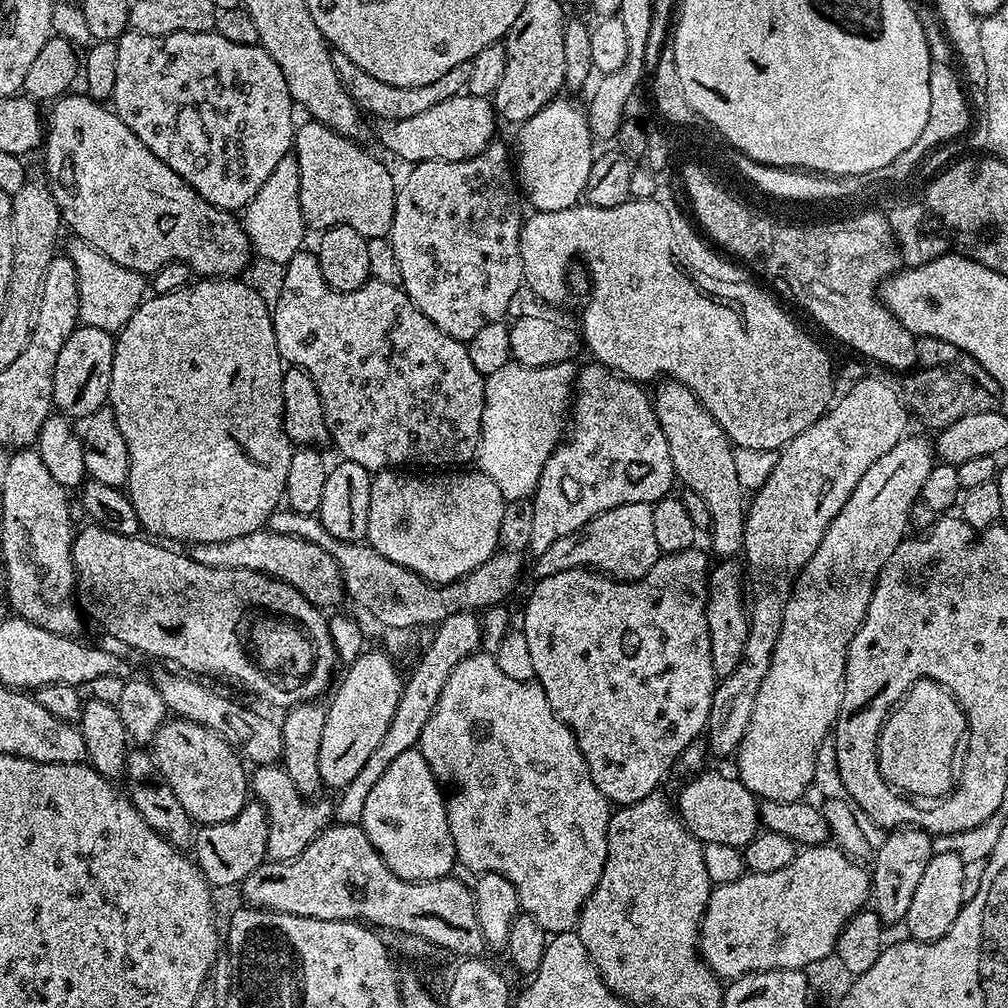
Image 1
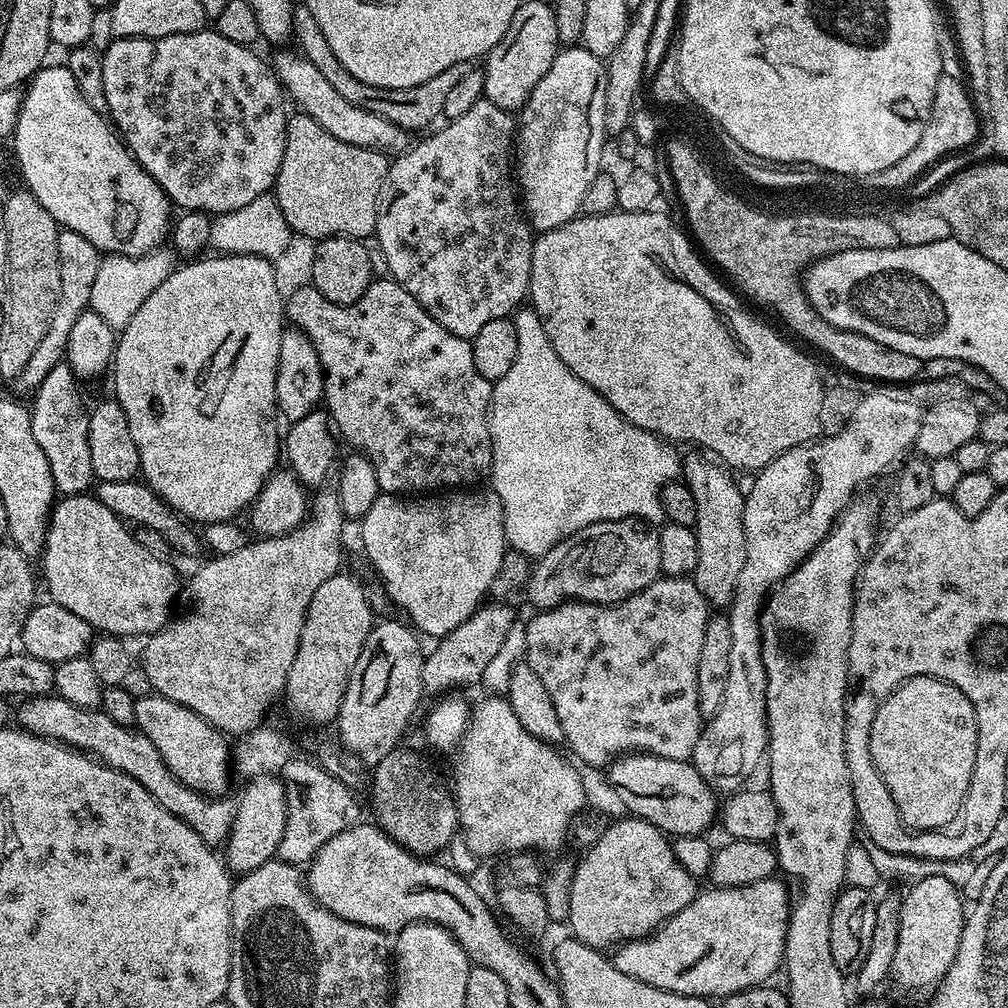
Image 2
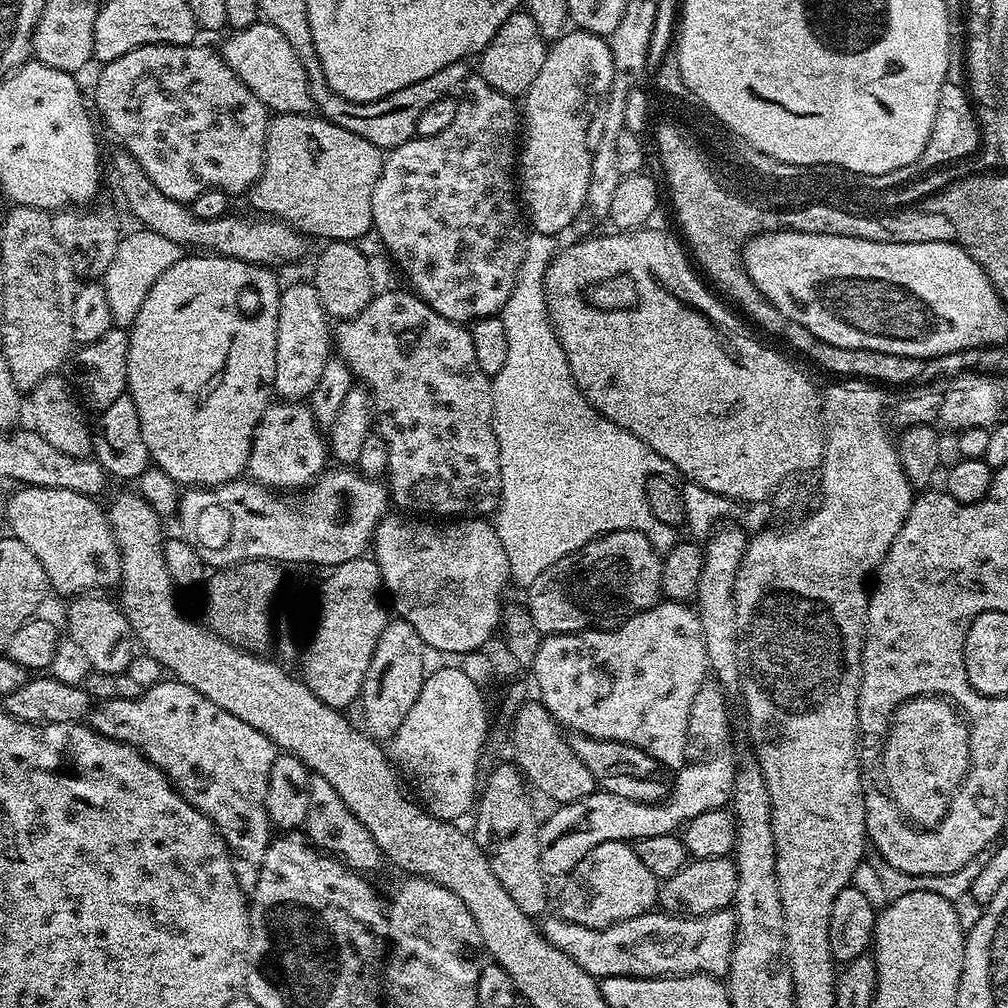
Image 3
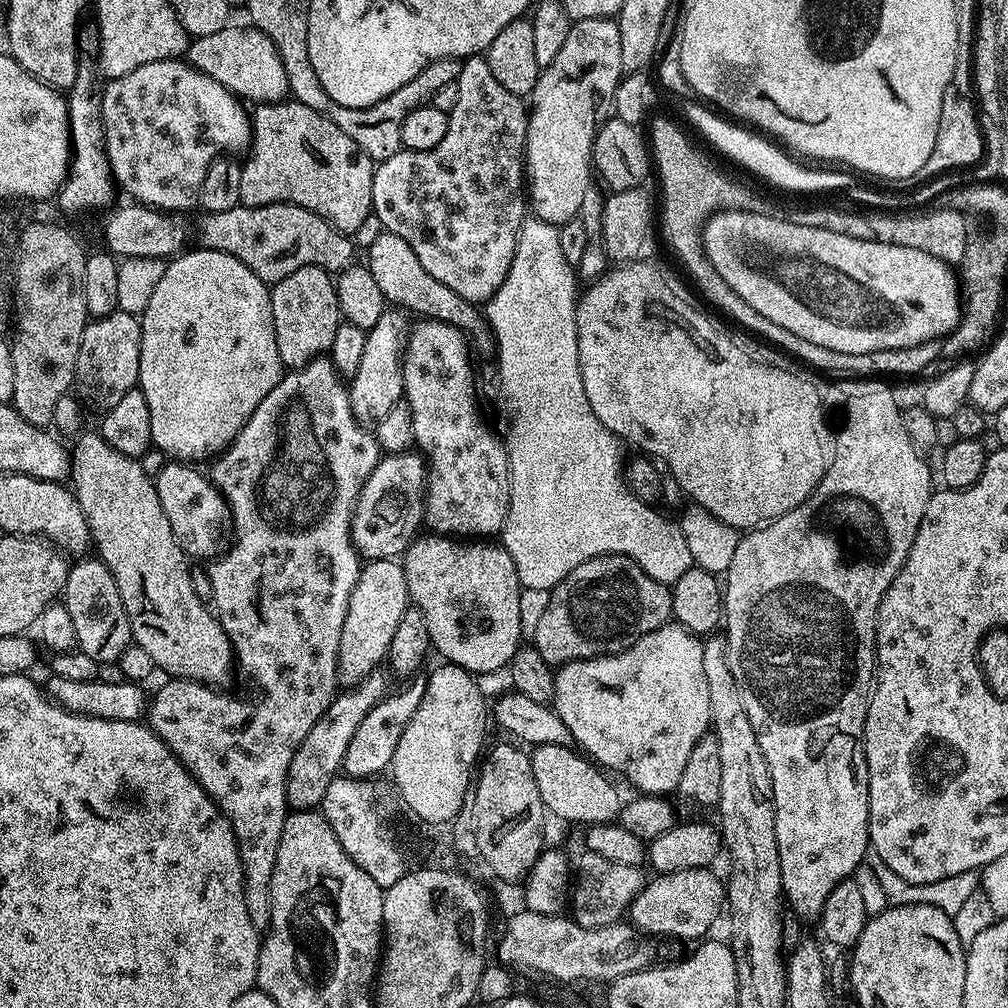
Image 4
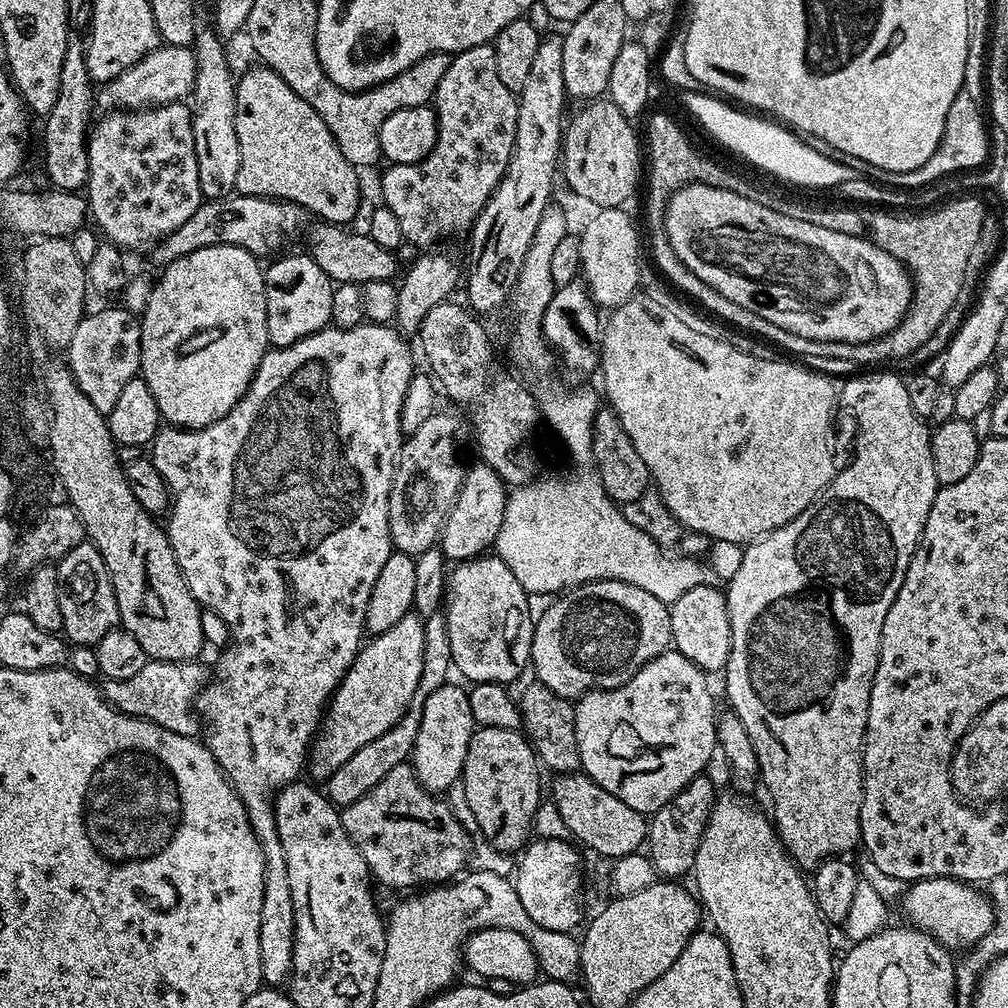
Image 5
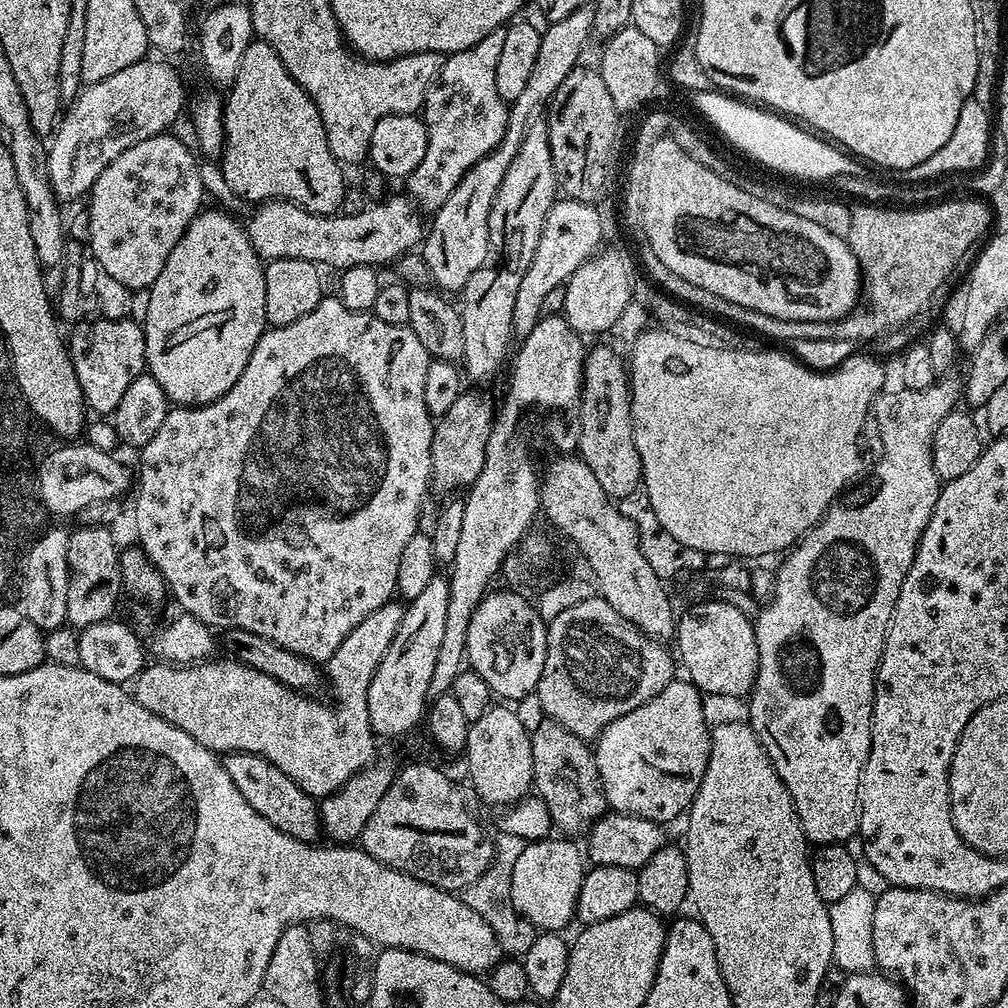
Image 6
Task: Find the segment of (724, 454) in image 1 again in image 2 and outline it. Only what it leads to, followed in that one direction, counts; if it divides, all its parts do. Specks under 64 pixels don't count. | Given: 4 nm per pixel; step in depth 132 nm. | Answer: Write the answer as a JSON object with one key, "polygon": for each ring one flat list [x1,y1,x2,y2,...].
{"polygon":[[692,450,682,460,682,480,688,485,690,494,694,494,694,502,698,505,698,522,694,529,698,538,698,566,694,579,698,590,704,595,709,605,731,605,732,595,738,582,738,574,742,574,742,566,746,566,746,530,744,529,744,496,736,485,736,476,723,463,709,458,703,451]]}

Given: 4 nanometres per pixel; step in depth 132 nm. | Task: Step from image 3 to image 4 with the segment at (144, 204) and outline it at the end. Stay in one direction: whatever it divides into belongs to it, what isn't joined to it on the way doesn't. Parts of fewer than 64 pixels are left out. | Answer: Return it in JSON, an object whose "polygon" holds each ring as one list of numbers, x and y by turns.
{"polygon":[[297,204,241,206,221,212,204,212,201,217,194,224,195,243,238,258,238,262,254,270,260,281,269,286,286,278,286,274,294,274,294,270,302,270,302,266,318,266,329,274,339,274,354,260,354,244,345,233]]}

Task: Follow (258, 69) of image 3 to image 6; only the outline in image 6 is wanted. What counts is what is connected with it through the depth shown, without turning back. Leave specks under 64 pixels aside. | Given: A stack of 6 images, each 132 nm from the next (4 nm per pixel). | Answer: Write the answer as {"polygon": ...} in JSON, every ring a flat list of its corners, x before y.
{"polygon":[[145,58,138,62,134,62,134,66,126,66,126,70,118,70,118,74,110,74,110,78,102,78,102,82,87,85,87,87,81,91,80,95,67,105,66,111,61,115,54,129,54,135,51,137,50,143,47,145,50,186,54,190,57,200,67,202,67,200,76,200,79,196,87,197,92,191,94,182,98,182,98,178,102,174,102,170,106,170,106,166,110,166,110,162,114,162,114,158,118,158,118,154,122,154,126,150,130,150,130,146,134,146,146,138,161,135,165,130,171,129,168,127,170,127,171,124,179,118,180,111,182,111,183,108,185,111,186,100,184,104,184,84,180,81,180,76,168,64,171,63,164,58]]}

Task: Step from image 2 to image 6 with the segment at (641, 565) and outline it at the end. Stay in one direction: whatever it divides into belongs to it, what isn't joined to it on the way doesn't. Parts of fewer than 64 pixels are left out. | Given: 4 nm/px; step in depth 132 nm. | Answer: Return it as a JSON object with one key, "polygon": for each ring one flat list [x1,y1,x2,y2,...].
{"polygon":[[599,598,578,602,578,606,570,606,570,610,562,610,558,618,547,621,546,627,546,662,542,666,542,678,536,687,534,700,540,703,547,719,557,720,578,738,595,741,606,725,653,700,674,679,673,653,668,653,661,641,639,632,630,621,622,618,622,614,618,614,618,610,614,610,614,606,610,606,610,602]]}

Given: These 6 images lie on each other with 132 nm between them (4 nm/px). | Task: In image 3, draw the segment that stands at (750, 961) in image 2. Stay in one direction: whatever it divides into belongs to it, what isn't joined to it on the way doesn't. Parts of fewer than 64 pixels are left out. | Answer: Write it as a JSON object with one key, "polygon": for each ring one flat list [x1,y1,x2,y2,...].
{"polygon":[[653,910,605,928,570,924,556,914,549,915,544,922,545,938,558,946,562,954,574,958,582,970,597,978,697,974,720,978,728,971,736,941,736,913,732,910,711,912,705,916,678,916]]}

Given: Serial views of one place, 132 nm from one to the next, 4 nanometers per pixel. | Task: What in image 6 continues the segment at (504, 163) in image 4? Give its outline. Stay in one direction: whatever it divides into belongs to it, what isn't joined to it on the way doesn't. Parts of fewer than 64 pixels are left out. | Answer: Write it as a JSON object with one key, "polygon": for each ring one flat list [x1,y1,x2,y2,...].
{"polygon":[[506,27,496,28,482,42,474,42,461,52,445,59,440,73,428,88,422,119,428,128,426,158,406,177,407,195,424,214,434,214,450,198,454,186,486,154,502,142,508,125,509,105,498,94,496,73,502,45,506,43]]}

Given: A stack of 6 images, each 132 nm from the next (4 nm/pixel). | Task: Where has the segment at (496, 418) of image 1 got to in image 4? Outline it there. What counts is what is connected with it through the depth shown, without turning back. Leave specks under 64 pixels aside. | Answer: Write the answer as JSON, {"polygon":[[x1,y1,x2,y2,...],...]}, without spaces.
{"polygon":[[529,215,520,227,516,253,502,286,482,308,495,337,495,355,500,355,500,392,508,407,506,447,512,493,502,547,514,558,521,588,551,590,574,566,599,556,630,556,654,582,671,586,694,566,686,537,675,519,663,520,653,505,643,504,629,490,624,480,625,445,590,410,578,358,578,276,558,246,559,233,559,227]]}

